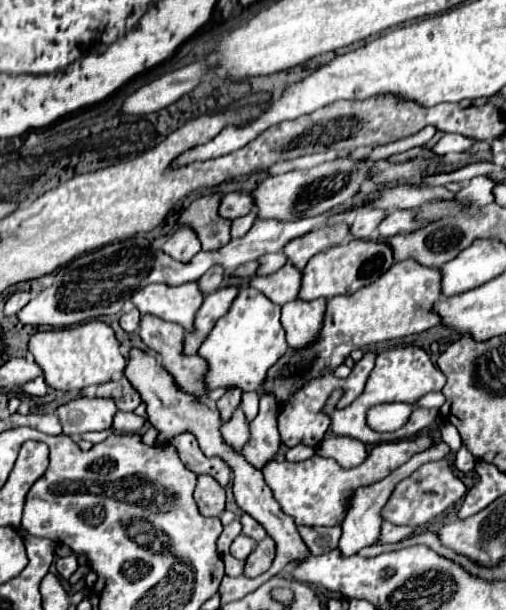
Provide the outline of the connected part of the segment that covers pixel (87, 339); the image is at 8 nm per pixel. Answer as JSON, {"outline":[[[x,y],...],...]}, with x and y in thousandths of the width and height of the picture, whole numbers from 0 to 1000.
{"outline":[[[176,526],[168,533],[113,543],[77,543],[57,556],[57,575],[69,585],[69,595],[85,605],[93,631],[121,641],[211,628],[227,611],[247,605],[247,585],[235,575],[235,559],[223,539],[204,526]]]}

